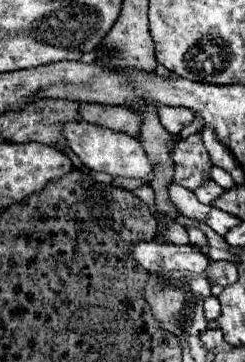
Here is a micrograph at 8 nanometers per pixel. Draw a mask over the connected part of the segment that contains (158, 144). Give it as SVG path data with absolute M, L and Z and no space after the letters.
M155 105L135 107L135 109L141 109L145 115L139 141L143 143L147 155L151 155L151 161L155 163L155 169L153 169L155 177L151 181L151 187L155 191L155 205L159 211L163 211L167 215L165 221L173 221L173 217L177 215L177 209L167 201L167 185L173 181L171 153L167 151L167 141L171 139L171 135L159 123Z

